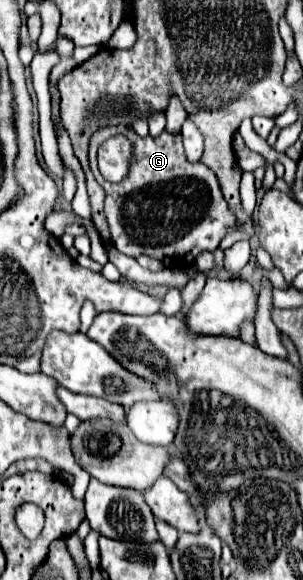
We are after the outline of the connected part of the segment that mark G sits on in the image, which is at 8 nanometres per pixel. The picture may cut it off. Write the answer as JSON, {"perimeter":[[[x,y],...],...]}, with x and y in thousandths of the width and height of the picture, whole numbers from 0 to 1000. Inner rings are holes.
{"perimeter":[[[360,217],[300,234],[294,286],[314,310],[353,334],[347,372],[366,393],[366,414],[386,421],[393,434],[432,445],[485,438],[531,448],[545,462],[624,466],[637,462],[650,438],[670,431],[703,434],[743,407],[743,397],[776,383],[749,348],[736,345],[716,303],[663,279],[617,279],[597,234],[538,228],[518,241],[505,241],[498,234],[459,238],[439,221]],[[386,231],[432,241],[439,269],[419,307],[393,317],[366,317],[320,293],[320,259],[340,241]]]}

